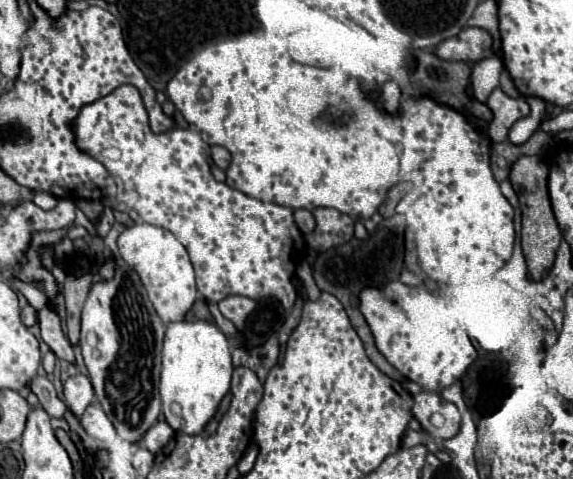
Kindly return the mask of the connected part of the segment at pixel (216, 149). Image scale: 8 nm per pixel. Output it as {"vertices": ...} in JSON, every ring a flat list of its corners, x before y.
{"vertices":[[213,146,211,150,213,150,213,162,215,162,219,168,225,170,225,168,229,166,229,158,231,158,231,156,229,156,229,150,225,150,223,146]]}

